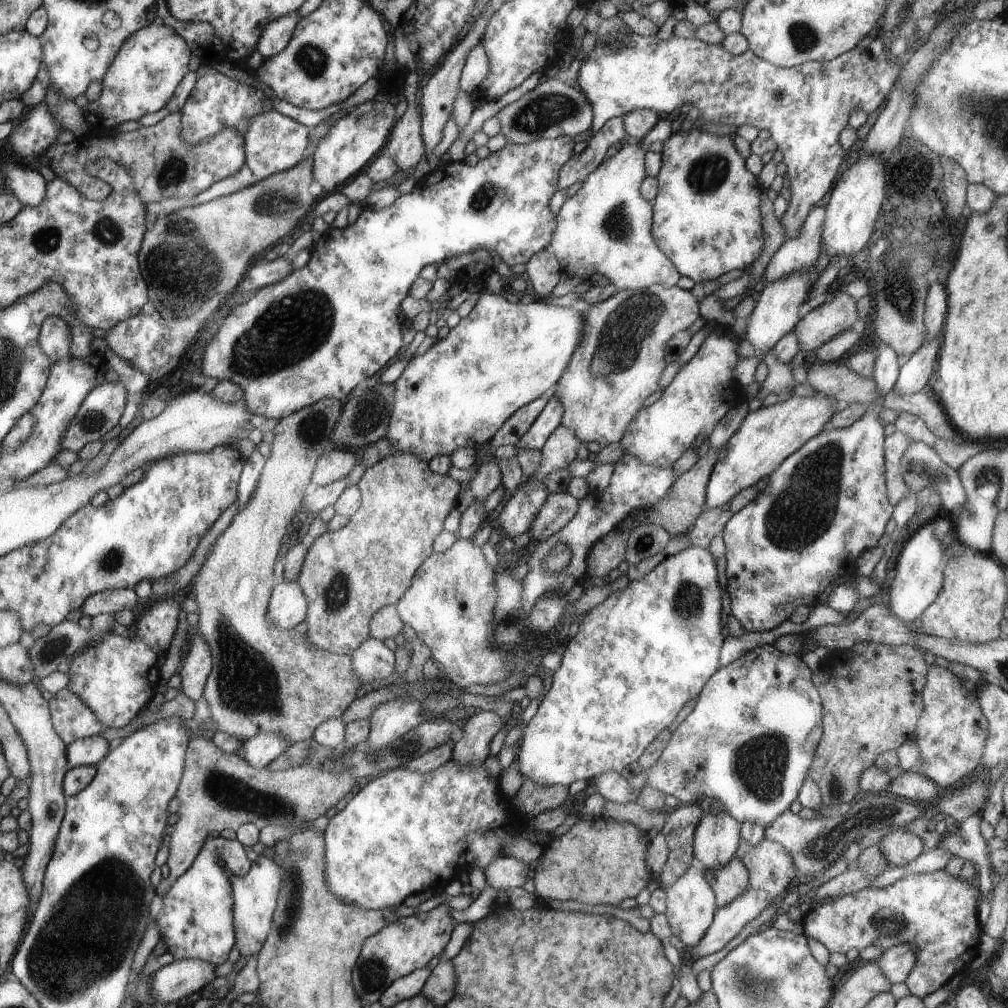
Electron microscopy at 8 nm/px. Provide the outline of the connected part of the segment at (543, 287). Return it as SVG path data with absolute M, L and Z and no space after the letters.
M551 245L536 252L525 264L525 272L534 292L540 296L541 300L546 300L551 296L552 290L560 282L563 268L554 256Z

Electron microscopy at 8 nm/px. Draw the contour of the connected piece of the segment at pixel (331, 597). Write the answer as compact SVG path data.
M410 452L386 455L367 468L360 478L357 485L362 502L350 517L350 522L344 528L307 541L308 552L296 582L306 595L306 602L309 602L305 618L308 625L306 638L314 650L351 656L354 650L369 640L372 616L380 608L395 605L405 596L417 570L434 552L432 542L444 530L444 518L456 506L460 484L447 474L435 473L428 464Z

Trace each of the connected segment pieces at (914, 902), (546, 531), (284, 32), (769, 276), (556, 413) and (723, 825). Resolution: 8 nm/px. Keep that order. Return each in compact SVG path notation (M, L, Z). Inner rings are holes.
M945 870L931 873L908 874L884 888L866 888L858 892L840 896L828 902L815 902L805 916L806 935L816 938L828 948L830 953L846 953L852 948L861 951L869 946L890 949L894 946L908 944L916 950L916 966L905 980L910 994L924 1000L936 992L959 973L969 969L971 962L980 950L982 927L978 920L977 909L980 892L966 879L954 877Z
M554 493L547 496L547 500L530 524L530 533L535 537L536 544L548 540L566 524L572 522L573 516L578 512L578 501L570 493Z
M290 12L286 16L276 18L270 22L262 32L261 40L258 42L257 51L264 59L272 59L274 55L280 54L290 39L294 29L300 20L298 12Z
M826 206L810 210L800 234L796 238L790 238L788 242L781 243L780 248L772 255L764 271L766 282L786 278L788 274L800 270L810 270L810 266L818 262L824 218Z
M549 395L549 400L544 410L530 426L530 430L515 444L515 450L520 452L522 448L542 448L550 433L561 425L564 408L560 398Z
M727 811L703 814L693 838L694 856L707 870L724 868L736 857L741 842L741 823Z

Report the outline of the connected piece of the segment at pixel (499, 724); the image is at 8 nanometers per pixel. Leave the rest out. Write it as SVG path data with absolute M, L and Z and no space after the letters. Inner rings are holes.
M481 710L466 722L460 740L452 748L452 759L462 766L480 766L488 758L492 738L505 726L495 711Z

